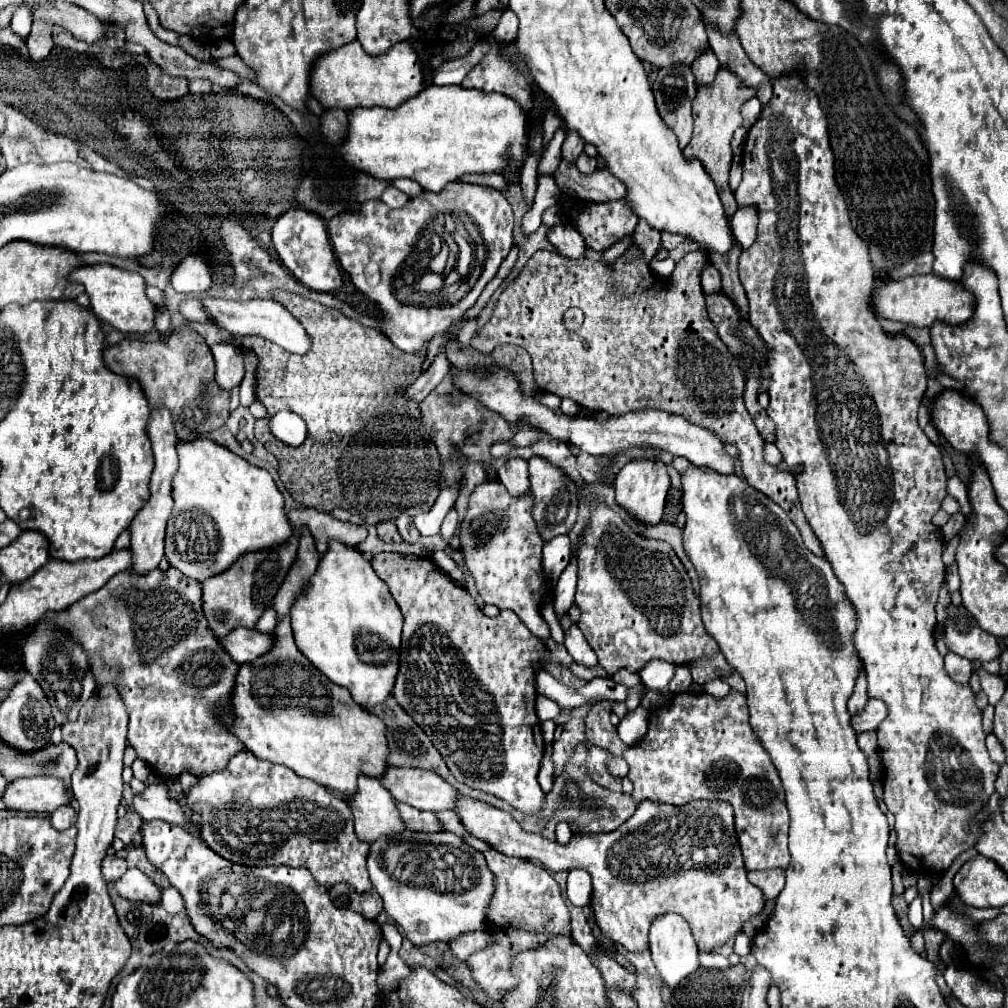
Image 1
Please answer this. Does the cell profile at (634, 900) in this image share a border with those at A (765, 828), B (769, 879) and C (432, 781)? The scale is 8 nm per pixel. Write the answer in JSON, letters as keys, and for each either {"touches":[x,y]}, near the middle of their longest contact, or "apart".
{"A":{"touches":[712,801]},"B":{"touches":[755,886]},"C":{"touches":[455,802]}}

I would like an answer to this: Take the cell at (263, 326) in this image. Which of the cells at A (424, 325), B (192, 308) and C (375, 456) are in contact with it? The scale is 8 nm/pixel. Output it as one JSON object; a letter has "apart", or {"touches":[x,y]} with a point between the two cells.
{"A":"apart","B":{"touches":[204,310]},"C":{"touches":[278,344]}}

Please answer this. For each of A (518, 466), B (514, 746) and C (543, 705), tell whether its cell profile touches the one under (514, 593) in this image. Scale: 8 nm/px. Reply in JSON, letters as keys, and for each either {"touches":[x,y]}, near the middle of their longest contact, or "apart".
{"A":{"touches":[508,492]},"B":{"touches":[522,622]},"C":"apart"}

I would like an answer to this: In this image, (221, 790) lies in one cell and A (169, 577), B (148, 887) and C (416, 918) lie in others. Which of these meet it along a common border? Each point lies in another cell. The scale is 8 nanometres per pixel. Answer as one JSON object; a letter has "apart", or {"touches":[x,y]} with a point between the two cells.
{"A":{"touches":[224,766]},"B":"apart","C":{"touches":[366,867]}}

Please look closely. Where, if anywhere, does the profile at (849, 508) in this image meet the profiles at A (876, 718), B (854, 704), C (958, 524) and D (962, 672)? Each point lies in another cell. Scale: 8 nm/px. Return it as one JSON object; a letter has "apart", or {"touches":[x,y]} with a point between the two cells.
{"A":{"touches":[886,709]},"B":{"touches":[866,683]},"C":{"touches":[942,535]},"D":{"touches":[950,676]}}

